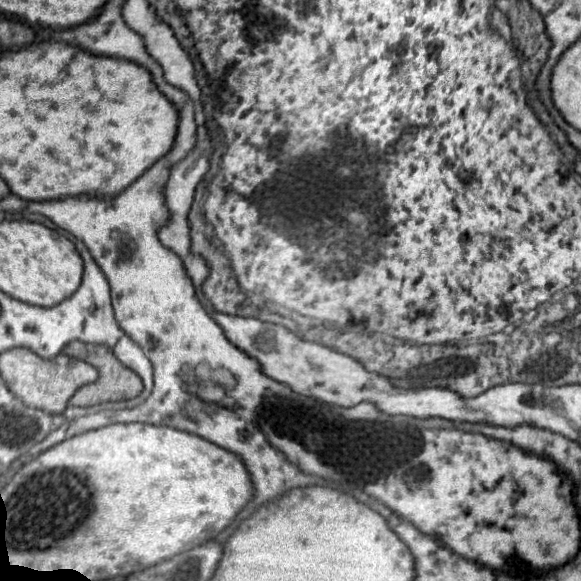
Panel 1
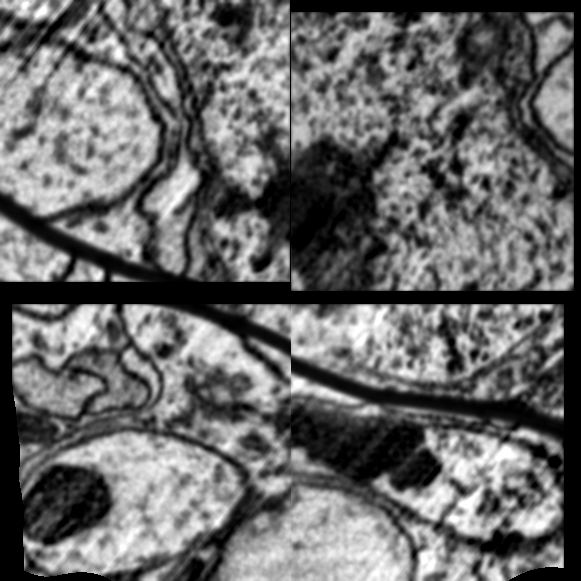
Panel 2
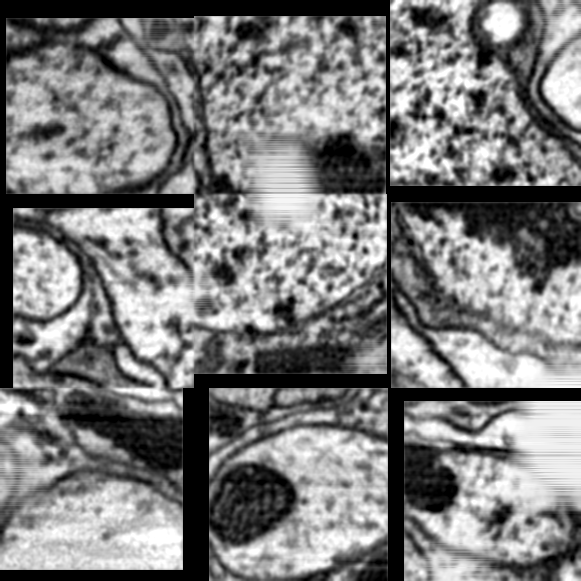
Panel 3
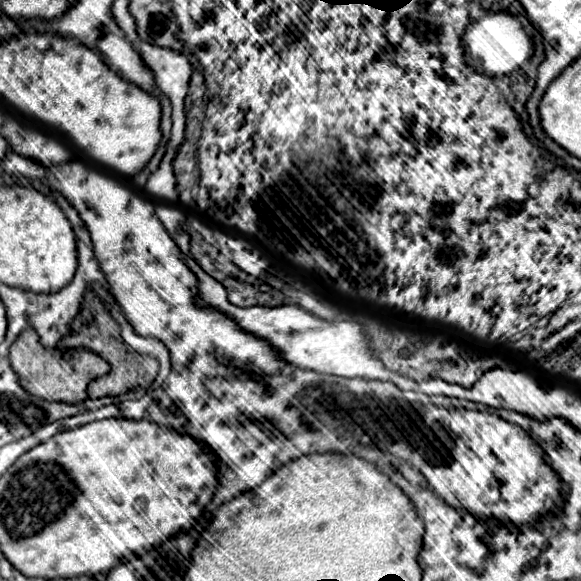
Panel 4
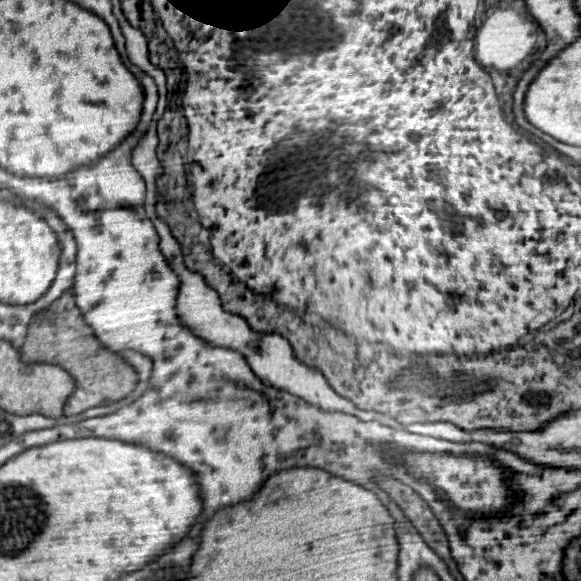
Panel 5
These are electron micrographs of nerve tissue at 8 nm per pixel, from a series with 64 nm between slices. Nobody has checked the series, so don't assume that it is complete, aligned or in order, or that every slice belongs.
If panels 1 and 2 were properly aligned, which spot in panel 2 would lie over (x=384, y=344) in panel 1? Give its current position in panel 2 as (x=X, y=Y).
(x=372, y=377)

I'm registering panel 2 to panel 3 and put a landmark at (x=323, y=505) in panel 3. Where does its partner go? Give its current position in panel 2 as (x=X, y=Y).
(x=128, y=505)

